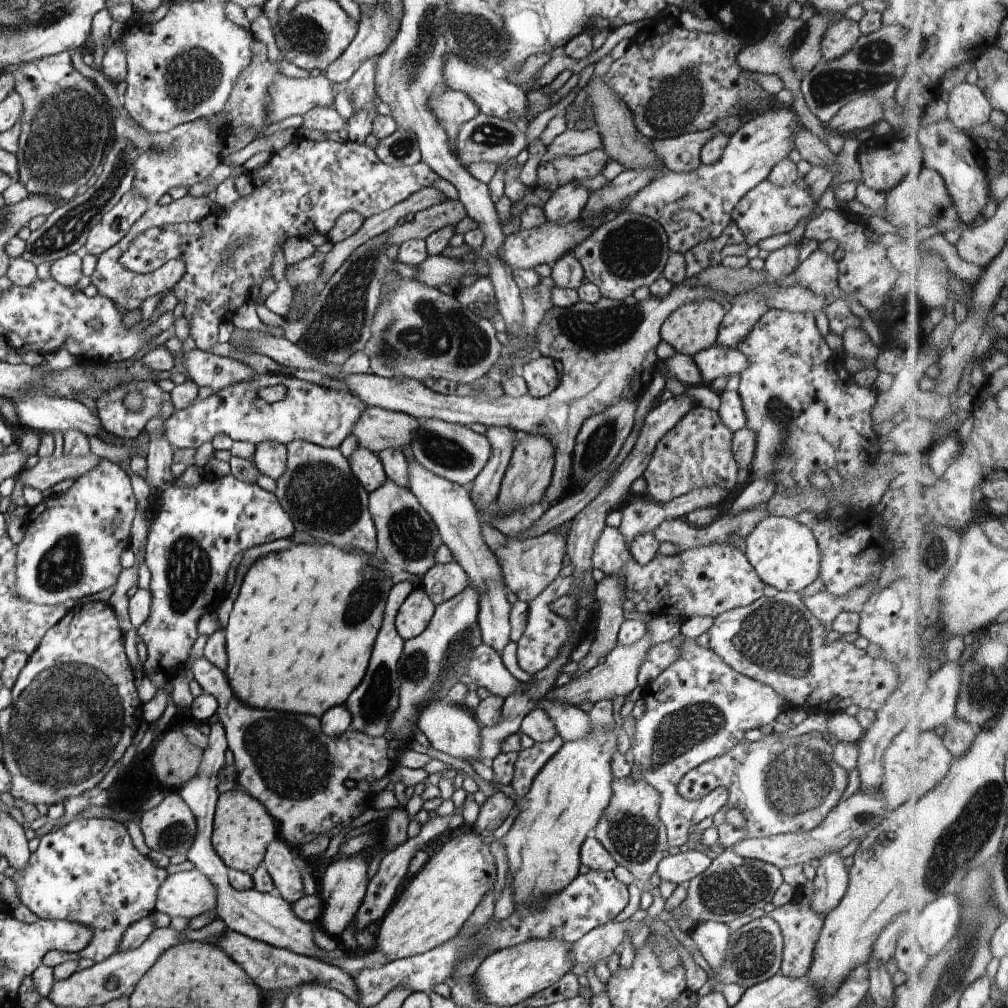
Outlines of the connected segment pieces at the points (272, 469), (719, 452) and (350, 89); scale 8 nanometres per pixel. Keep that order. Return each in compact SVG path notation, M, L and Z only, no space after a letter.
M264 441L254 446L257 470L270 478L279 479L287 467L287 445L274 441Z
M696 404L684 414L674 425L674 428L671 428L657 442L655 451L652 453L642 476L647 482L646 493L651 495L652 500L658 503L667 503L703 486L720 485L728 490L733 489L738 480L739 466L735 464L732 454L732 437L733 432L726 428L726 425L720 418L719 411Z
M377 57L364 61L362 66L347 81L346 93L352 98L355 112L372 109L377 94L375 88L375 72Z

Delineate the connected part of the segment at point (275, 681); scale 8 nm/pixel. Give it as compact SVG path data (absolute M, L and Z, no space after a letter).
M316 541L314 543L294 543L288 550L268 553L260 557L247 571L240 587L239 594L234 601L229 615L228 625L225 627L225 641L228 655L228 666L225 668L228 682L233 693L248 706L257 709L284 711L314 715L320 718L326 710L339 704L345 704L350 693L362 682L366 674L373 646L381 629L385 604L394 586L390 579L392 568L384 558L365 553L358 547L339 547L332 543Z

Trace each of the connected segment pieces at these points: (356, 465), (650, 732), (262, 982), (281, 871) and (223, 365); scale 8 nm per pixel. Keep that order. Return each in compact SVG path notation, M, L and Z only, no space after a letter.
M359 447L353 451L349 460L355 477L369 493L380 488L388 480L377 453Z
M686 637L679 646L679 655L674 659L673 663L670 663L670 666L666 667L666 670L663 670L658 678L655 678L650 684L646 687L639 689L636 696L643 698L646 701L646 711L644 712L644 716L637 720L636 723L636 734L631 741L631 747L634 752L635 761L640 766L642 766L642 771L644 774L644 780L652 785L658 792L661 794L661 803L659 806L659 817L661 821L666 826L669 846L671 851L678 851L680 846L686 844L688 840L688 836L690 835L690 828L692 826L696 826L700 820L704 820L704 818L708 818L708 816L714 816L720 808L723 807L723 804L726 804L728 798L728 792L725 789L721 788L718 790L714 790L712 794L708 794L706 797L702 799L687 799L684 798L677 789L678 781L690 770L696 768L699 764L706 762L710 759L715 759L721 757L722 755L728 754L736 744L738 744L742 739L744 739L744 734L748 732L748 730L752 730L753 728L760 728L760 726L764 726L764 724L771 724L771 722L776 719L778 714L784 708L787 707L785 702L785 696L780 694L777 690L774 690L772 686L768 686L755 678L750 678L745 674L739 673L737 670L734 670L729 664L726 664L722 658L720 658L710 647L704 648L698 644L696 638Z
M227 928L217 941L210 944L222 949L236 964L239 964L260 989L278 991L284 988L299 987L306 983L314 983L339 990L353 1001L357 1002L359 999L353 977L340 967L320 959L278 948Z
M279 836L266 849L264 864L271 874L275 893L292 904L304 896L304 882L294 863L294 850Z
M198 347L188 352L183 350L183 354L190 380L198 387L212 388L214 393L230 385L247 382L256 374L255 370L245 362L206 352Z

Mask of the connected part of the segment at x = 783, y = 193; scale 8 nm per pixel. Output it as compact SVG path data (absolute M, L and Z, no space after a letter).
M766 179L738 202L732 211L731 220L740 227L744 233L745 242L751 246L758 244L760 240L790 232L802 218L809 216L816 206L817 203L803 186L802 179L792 186L785 187Z

